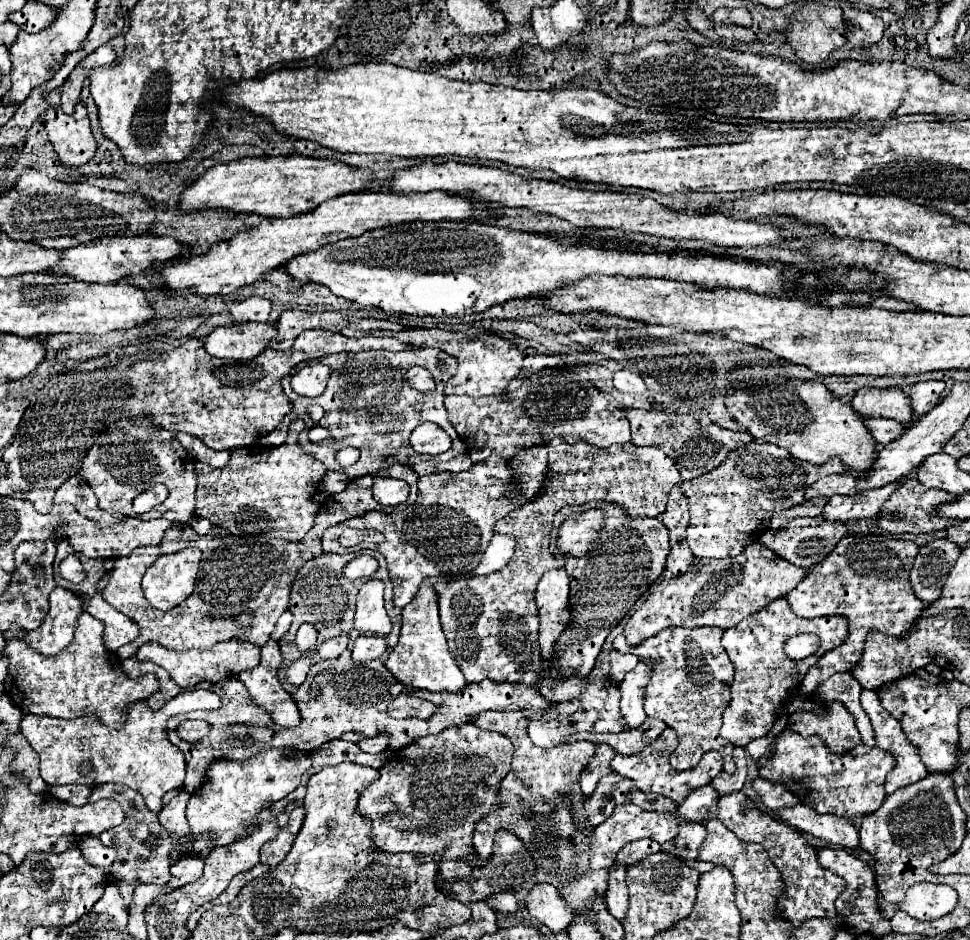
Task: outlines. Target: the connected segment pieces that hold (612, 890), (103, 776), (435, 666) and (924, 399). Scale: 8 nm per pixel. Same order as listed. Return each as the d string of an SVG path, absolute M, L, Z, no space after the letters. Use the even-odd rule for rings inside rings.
M612 866L610 868L610 880L608 880L608 890L606 890L606 906L608 912L622 922L624 914L628 910L628 888L626 888L626 868L624 866Z
M186 690L178 696L170 698L160 710L148 708L144 700L138 700L128 706L126 722L120 728L106 726L98 716L88 714L74 720L48 718L38 714L24 714L20 722L20 730L30 742L30 746L40 756L40 776L48 786L60 784L84 784L94 786L104 782L114 782L128 786L140 792L146 800L146 806L152 812L162 810L162 796L184 784L186 762L184 754L168 740L166 722L168 718L180 713L195 710L216 710L220 708L220 698L212 690ZM84 760L92 762L90 774L80 774L80 764Z
M426 578L420 584L420 590L416 598L402 608L402 632L400 640L394 646L394 650L388 656L386 668L390 674L404 686L408 688L418 688L418 690L430 690L430 692L458 692L464 690L466 680L456 666L454 658L448 652L446 638L438 620L438 604L436 604L436 592L434 584L440 582L442 578Z
M938 380L916 382L908 394L914 416L920 418L922 414L928 414L938 404L942 390L944 390L944 382L938 382Z

